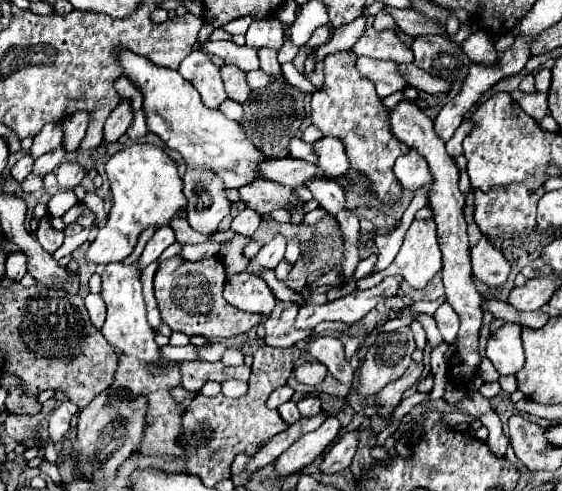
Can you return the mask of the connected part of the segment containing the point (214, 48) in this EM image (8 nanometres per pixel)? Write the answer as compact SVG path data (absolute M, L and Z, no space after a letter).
M231 40L206 41L200 45L200 49L206 53L211 53L223 59L226 64L233 64L238 66L245 72L258 70L259 58L258 49L249 47L247 45L234 45Z

